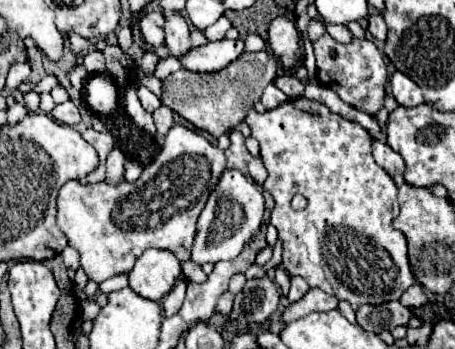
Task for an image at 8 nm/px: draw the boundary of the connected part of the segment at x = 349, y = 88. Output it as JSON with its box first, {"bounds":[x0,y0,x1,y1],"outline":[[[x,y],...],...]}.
{"bounds":[314,33,388,115],"outline":[[[324,33],[314,43],[314,55],[316,55],[316,77],[320,79],[322,85],[334,89],[352,107],[368,115],[378,113],[378,109],[384,105],[384,95],[386,95],[384,89],[386,89],[388,73],[374,41],[354,37],[350,43],[340,43],[332,39],[328,33]]]}

